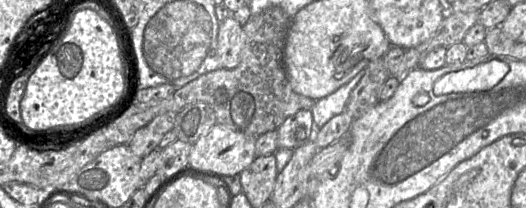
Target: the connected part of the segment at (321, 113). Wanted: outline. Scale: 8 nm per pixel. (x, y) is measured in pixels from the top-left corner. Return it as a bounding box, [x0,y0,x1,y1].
[310,69,365,129]

